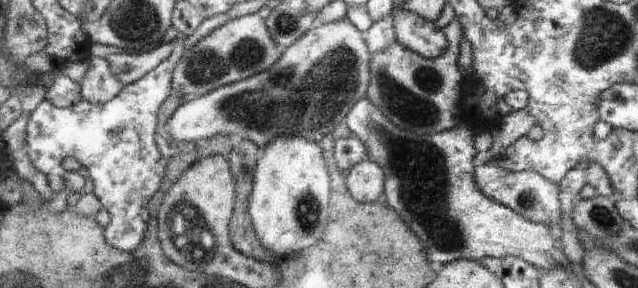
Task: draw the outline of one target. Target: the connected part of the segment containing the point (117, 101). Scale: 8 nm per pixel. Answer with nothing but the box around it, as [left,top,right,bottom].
[28,35,185,251]

